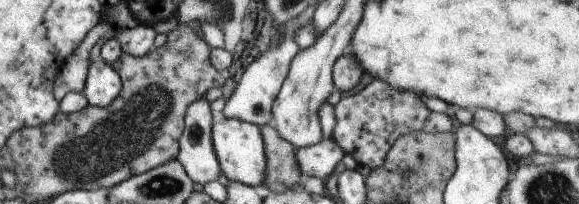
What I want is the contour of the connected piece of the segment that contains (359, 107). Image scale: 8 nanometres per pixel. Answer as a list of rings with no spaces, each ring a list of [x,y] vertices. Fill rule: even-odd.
[[[372,79],[357,94],[340,98],[333,107],[335,124],[331,140],[349,153],[359,165],[377,168],[384,163],[387,151],[399,136],[417,131],[445,133],[455,130],[456,122],[446,113],[434,113],[411,92],[395,92],[388,84]]]

